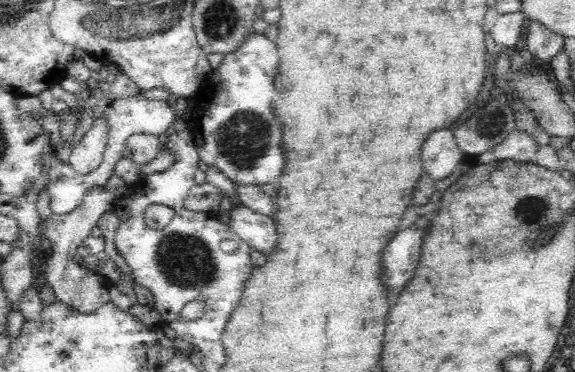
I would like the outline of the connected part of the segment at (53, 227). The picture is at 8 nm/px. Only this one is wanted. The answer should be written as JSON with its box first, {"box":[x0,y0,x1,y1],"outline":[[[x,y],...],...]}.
{"box":[39,186,117,313],"outline":[[[104,186],[92,188],[83,198],[82,204],[72,212],[63,216],[51,215],[48,220],[42,220],[39,231],[50,242],[50,256],[46,258],[46,280],[56,297],[70,307],[76,307],[84,313],[94,312],[101,304],[110,301],[109,284],[106,280],[94,278],[94,273],[74,262],[77,248],[92,234],[99,218],[112,211],[117,197],[108,192]]]}

